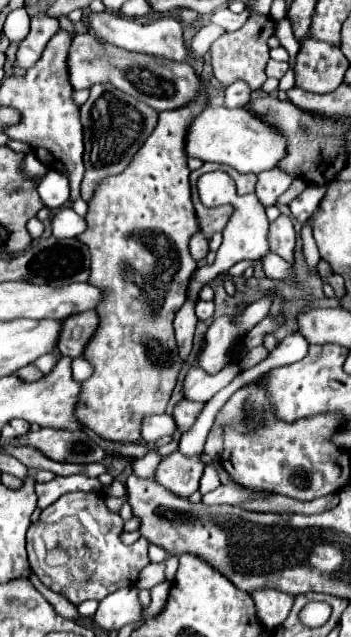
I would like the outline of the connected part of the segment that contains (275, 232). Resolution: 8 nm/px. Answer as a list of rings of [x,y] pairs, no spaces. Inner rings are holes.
[[[279,215],[269,229],[269,247],[273,253],[281,255],[287,263],[293,263],[295,253],[295,229],[287,215]]]

